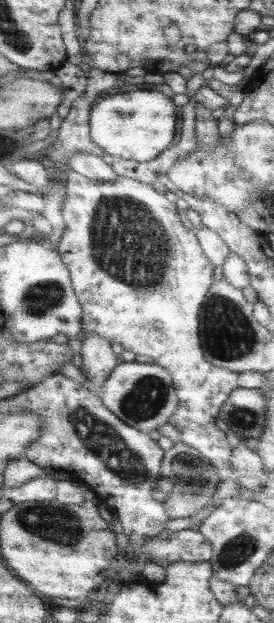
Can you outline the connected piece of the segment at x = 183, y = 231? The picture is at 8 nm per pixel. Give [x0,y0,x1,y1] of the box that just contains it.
[56,170,237,480]

